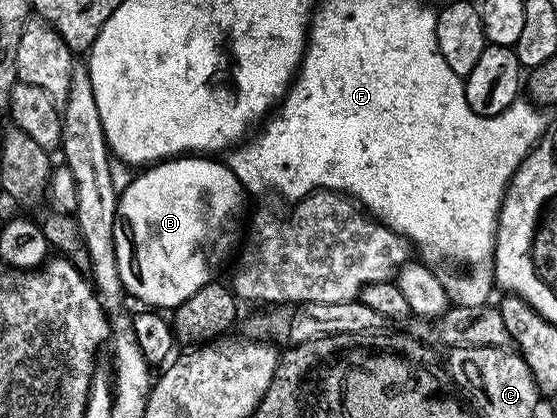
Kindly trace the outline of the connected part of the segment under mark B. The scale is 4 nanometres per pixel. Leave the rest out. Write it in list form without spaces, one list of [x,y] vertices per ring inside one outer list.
[[[181,156],[157,162],[137,173],[127,188],[119,191],[114,228],[118,272],[125,291],[144,302],[140,304],[145,307],[181,306],[198,288],[213,281],[212,273],[220,266],[220,254],[227,252],[236,229],[245,225],[244,186],[227,164],[216,160],[212,156]]]

